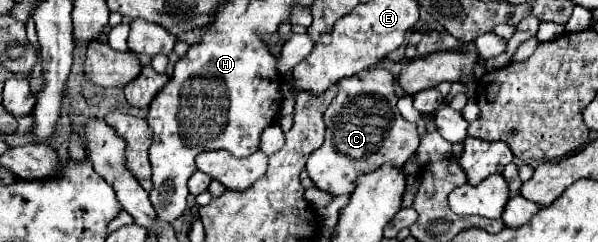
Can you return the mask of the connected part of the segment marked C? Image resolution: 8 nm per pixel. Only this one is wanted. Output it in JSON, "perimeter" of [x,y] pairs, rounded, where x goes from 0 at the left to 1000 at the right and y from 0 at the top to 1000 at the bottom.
{"perimeter":[[[622,277],[565,343],[565,384],[542,467],[542,599],[512,665],[515,731],[535,789],[552,806],[582,806],[595,731],[622,715],[645,665],[672,682],[692,640],[702,591],[696,508],[682,508],[669,475],[662,417],[666,393],[659,376],[659,318],[645,285]]]}

